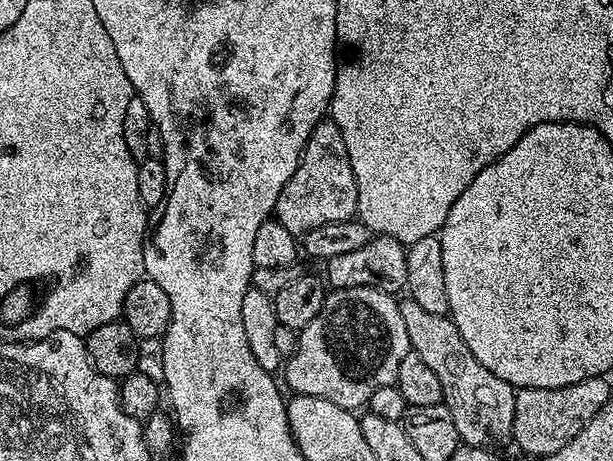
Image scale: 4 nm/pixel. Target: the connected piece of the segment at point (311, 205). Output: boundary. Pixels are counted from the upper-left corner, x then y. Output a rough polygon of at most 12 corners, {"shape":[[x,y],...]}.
{"shape":[[315,125],[275,208],[295,237],[357,214],[339,125]]}

